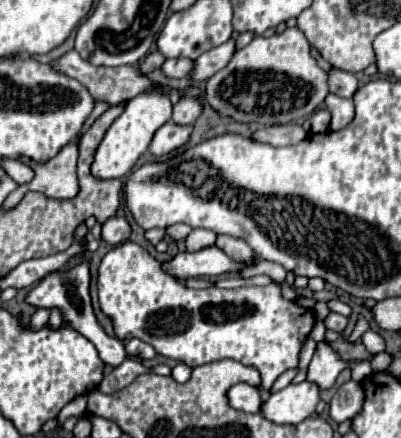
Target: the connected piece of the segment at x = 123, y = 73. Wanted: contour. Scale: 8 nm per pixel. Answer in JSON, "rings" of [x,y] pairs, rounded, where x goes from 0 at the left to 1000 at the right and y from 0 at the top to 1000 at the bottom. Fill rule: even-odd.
{"rings":[[[187,114],[157,123],[152,132],[142,137],[127,137],[122,151],[137,160],[137,164],[152,164],[162,174],[177,174],[187,183],[197,183],[202,192],[212,192],[227,210],[227,219],[242,228],[242,233],[267,233],[267,237],[297,237],[297,233],[317,233],[327,224],[337,224],[342,215],[357,215],[357,210],[382,210],[387,201],[406,205],[406,210],[421,210],[426,201],[416,192],[387,192],[372,174],[362,169],[347,169],[337,151],[232,151],[227,142],[207,137]]]}

